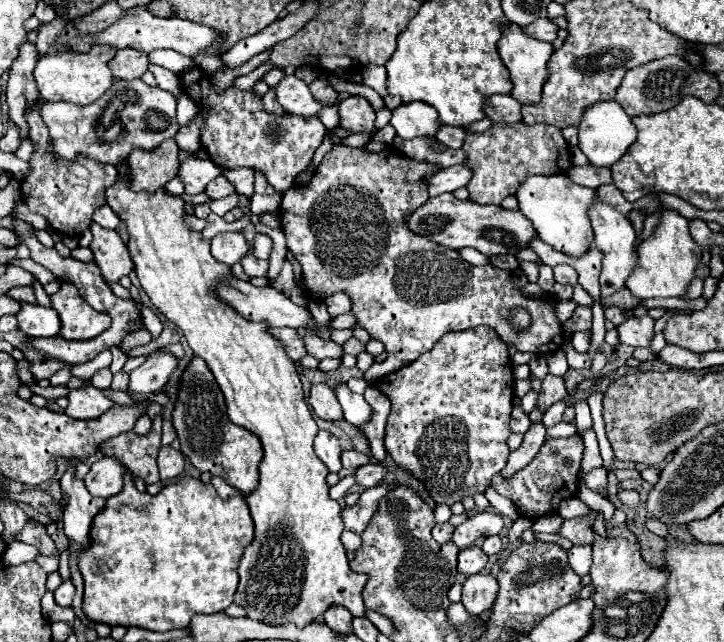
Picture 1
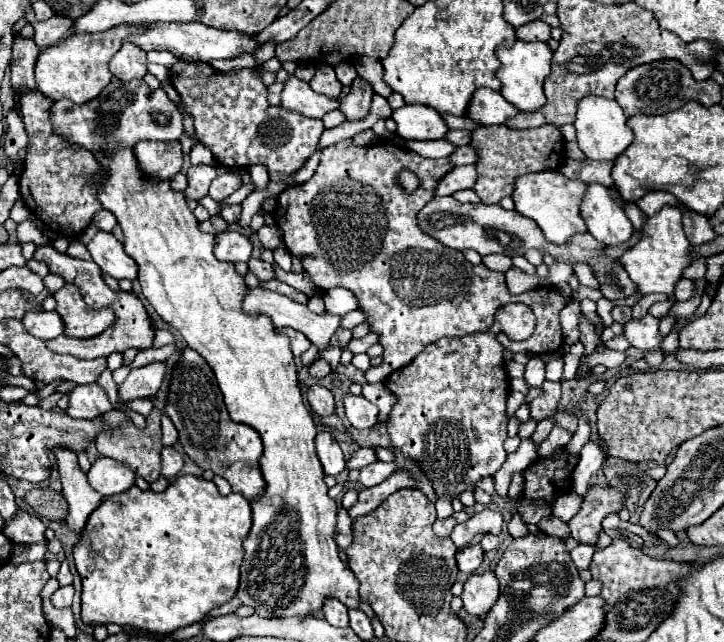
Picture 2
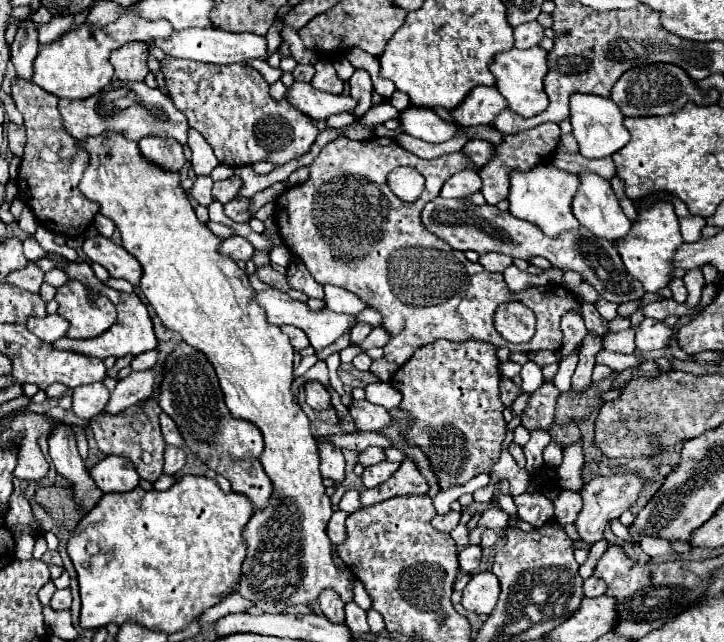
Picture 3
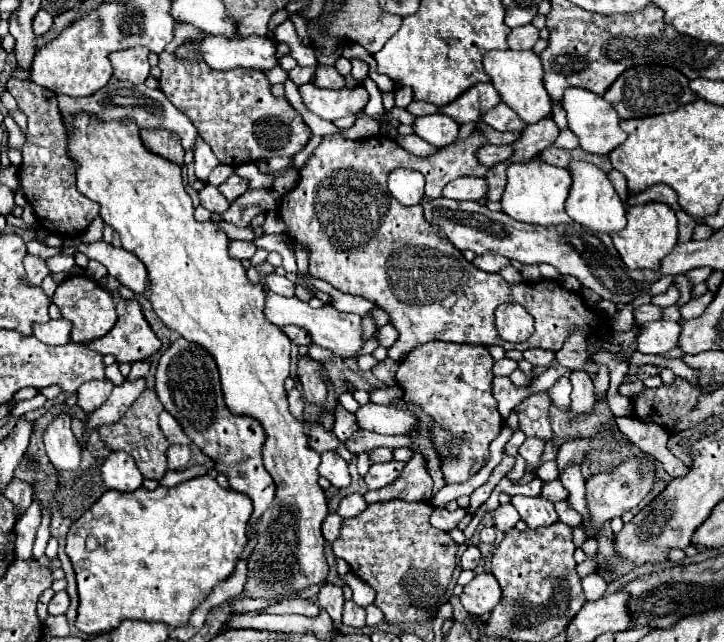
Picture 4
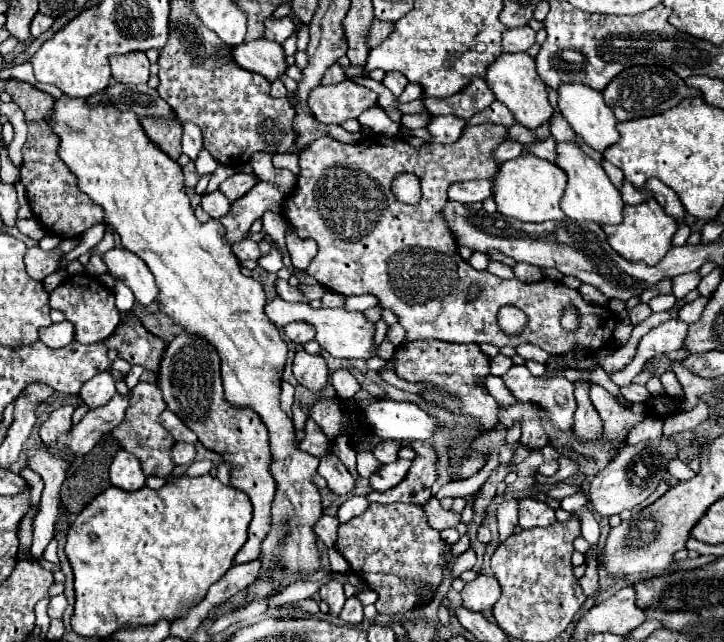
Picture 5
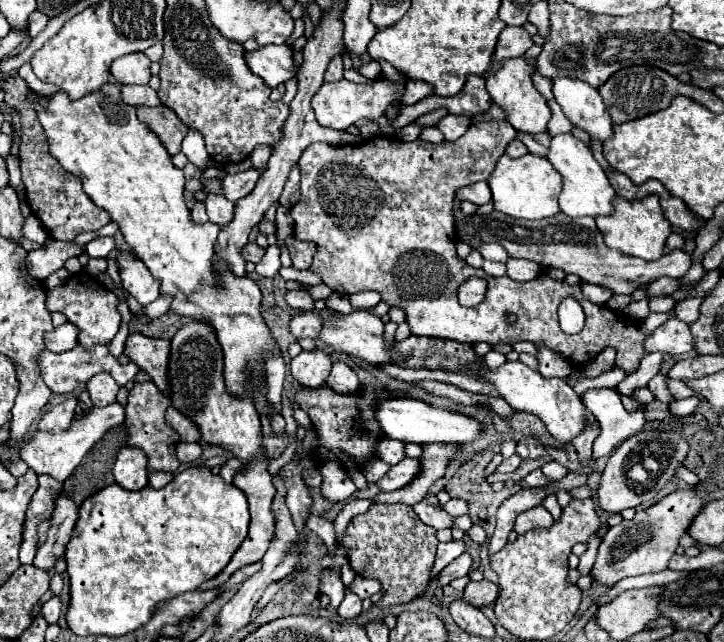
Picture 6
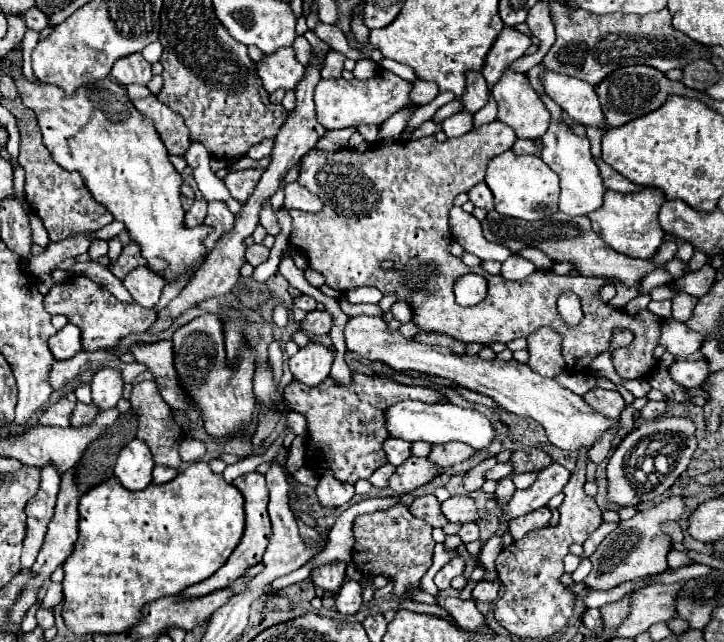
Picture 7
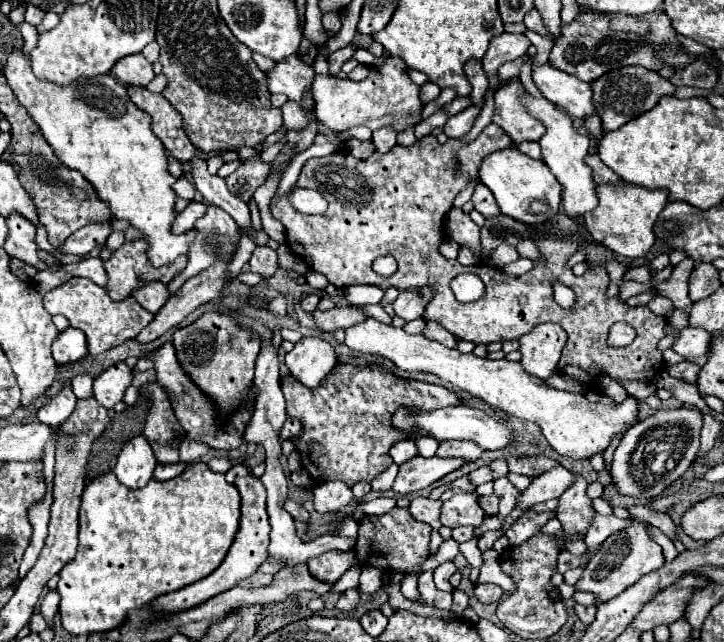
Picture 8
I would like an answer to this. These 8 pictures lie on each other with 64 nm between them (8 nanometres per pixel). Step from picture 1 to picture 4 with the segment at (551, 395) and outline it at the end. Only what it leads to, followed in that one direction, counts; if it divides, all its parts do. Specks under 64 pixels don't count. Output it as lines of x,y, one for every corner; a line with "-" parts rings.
532,394
526,400
522,400
516,406
516,414
520,418
520,430
526,434
526,438
540,438
540,440
550,440
552,430
550,430
550,420
548,420
548,394

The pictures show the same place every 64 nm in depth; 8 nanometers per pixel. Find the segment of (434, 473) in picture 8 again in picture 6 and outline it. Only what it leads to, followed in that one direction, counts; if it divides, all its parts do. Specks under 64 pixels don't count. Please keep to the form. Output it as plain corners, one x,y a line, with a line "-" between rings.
404,458
400,464
396,464
396,466
390,468
390,472
378,482
378,486
384,492
400,490
400,488
406,488
418,474
420,474
420,460
416,460
416,458

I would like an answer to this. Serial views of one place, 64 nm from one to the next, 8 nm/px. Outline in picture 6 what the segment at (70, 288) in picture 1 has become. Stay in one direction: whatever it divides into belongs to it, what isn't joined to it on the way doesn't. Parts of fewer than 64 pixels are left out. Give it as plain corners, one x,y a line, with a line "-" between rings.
78,272
70,276
62,286
48,290
46,308
48,312
62,312
68,318
68,322
78,326
78,342
84,348
92,348
96,344
110,344
122,324
122,316
118,312
118,298
112,290
108,290
88,272

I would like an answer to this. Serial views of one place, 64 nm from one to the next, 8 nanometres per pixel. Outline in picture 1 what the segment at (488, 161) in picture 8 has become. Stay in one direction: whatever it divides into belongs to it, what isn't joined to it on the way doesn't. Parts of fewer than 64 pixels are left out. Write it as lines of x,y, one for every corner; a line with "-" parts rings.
564,174
552,176
528,176
518,192
516,192
518,208
524,216
528,216
538,230
540,240
550,244
554,250
564,252
572,258
580,258
590,250
592,244
592,226
588,220
588,206
594,200
594,190
574,184

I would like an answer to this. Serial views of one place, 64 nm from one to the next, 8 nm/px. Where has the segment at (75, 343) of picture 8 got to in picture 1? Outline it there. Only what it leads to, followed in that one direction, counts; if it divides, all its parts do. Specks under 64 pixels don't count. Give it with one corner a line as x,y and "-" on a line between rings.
22,302
22,310
16,314
20,330
32,338
48,338
60,334
60,318
54,308

